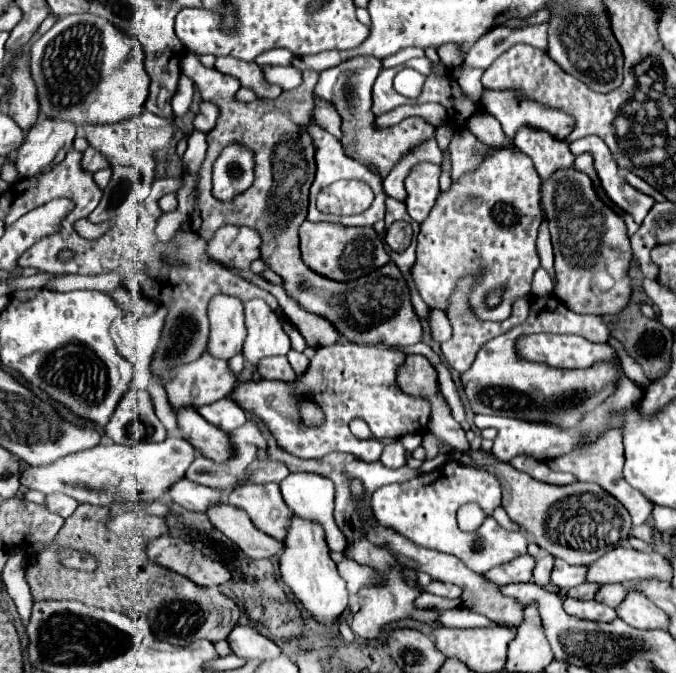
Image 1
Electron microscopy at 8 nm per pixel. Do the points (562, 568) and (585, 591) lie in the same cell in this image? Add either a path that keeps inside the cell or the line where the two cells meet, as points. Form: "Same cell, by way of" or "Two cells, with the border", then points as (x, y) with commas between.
Two cells, with the border (563, 594), (569, 588), (574, 588), (575, 586), (583, 584), (583, 582), (586, 581)

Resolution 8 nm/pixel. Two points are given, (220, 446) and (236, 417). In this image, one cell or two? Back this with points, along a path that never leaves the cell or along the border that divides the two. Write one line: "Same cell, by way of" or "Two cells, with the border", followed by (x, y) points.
Two cells, with the border (197, 409), (197, 412), (199, 412), (199, 414), (205, 420), (207, 420), (209, 424), (212, 424), (213, 426), (220, 428), (223, 432), (230, 433)

